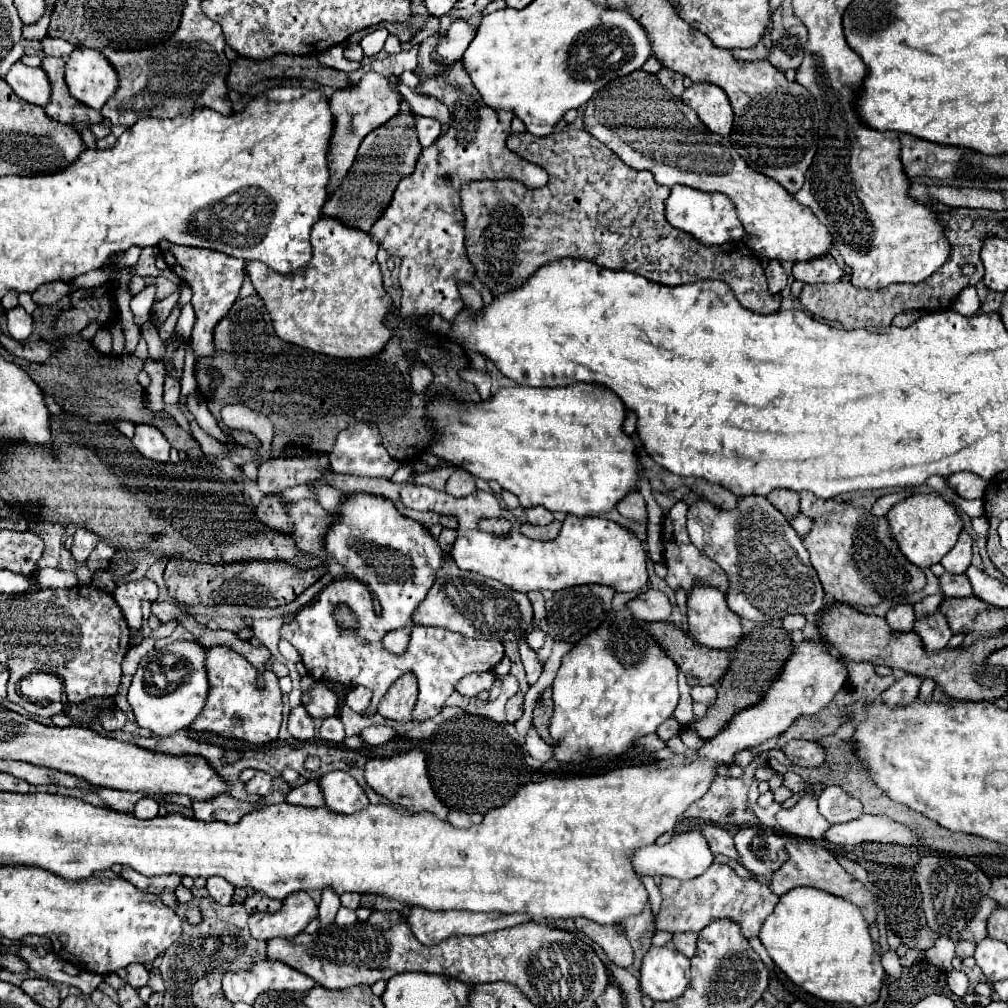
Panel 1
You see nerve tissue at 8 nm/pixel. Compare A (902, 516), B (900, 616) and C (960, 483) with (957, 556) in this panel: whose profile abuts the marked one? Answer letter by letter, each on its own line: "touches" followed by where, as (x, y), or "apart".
A: touches (951, 548)
B: apart
C: apart

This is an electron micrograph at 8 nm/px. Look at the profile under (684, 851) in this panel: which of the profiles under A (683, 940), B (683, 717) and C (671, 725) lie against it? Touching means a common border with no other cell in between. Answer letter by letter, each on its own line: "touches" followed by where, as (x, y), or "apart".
A: apart
B: apart
C: apart

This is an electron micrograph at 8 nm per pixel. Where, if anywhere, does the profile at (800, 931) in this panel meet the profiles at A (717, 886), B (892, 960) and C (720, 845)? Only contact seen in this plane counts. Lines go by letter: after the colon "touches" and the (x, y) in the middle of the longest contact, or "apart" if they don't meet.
A: touches (767, 916)
B: touches (882, 966)
C: apart

